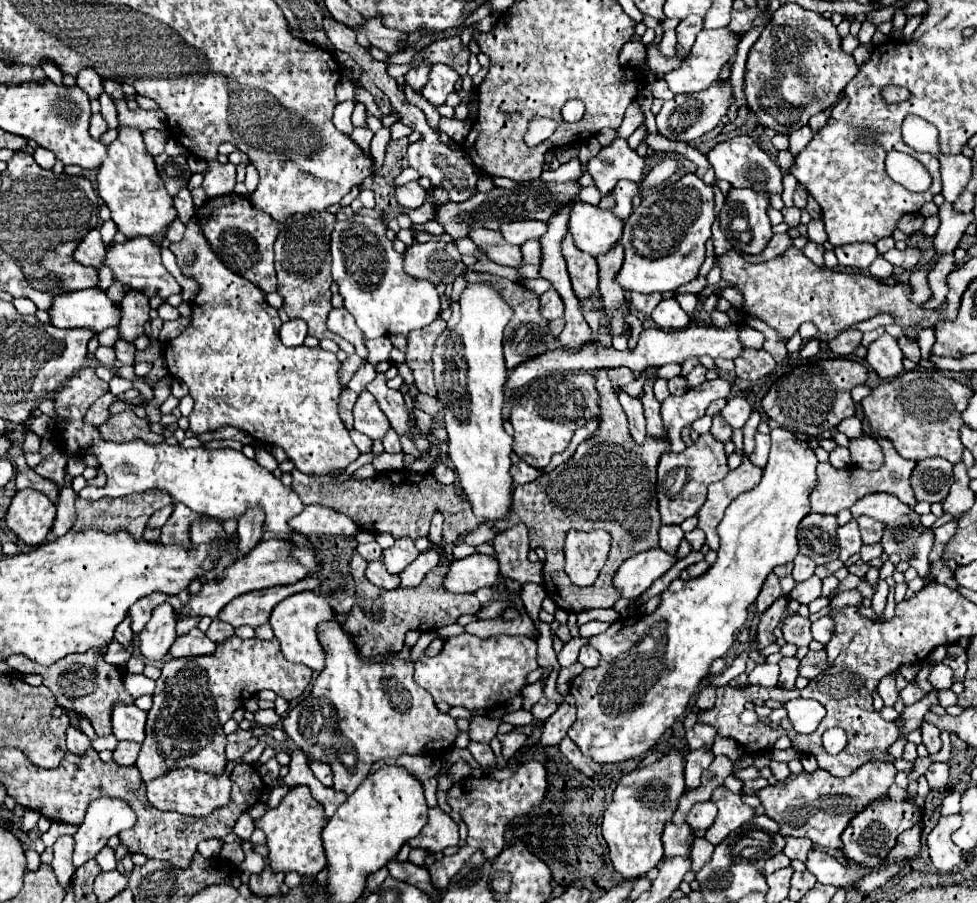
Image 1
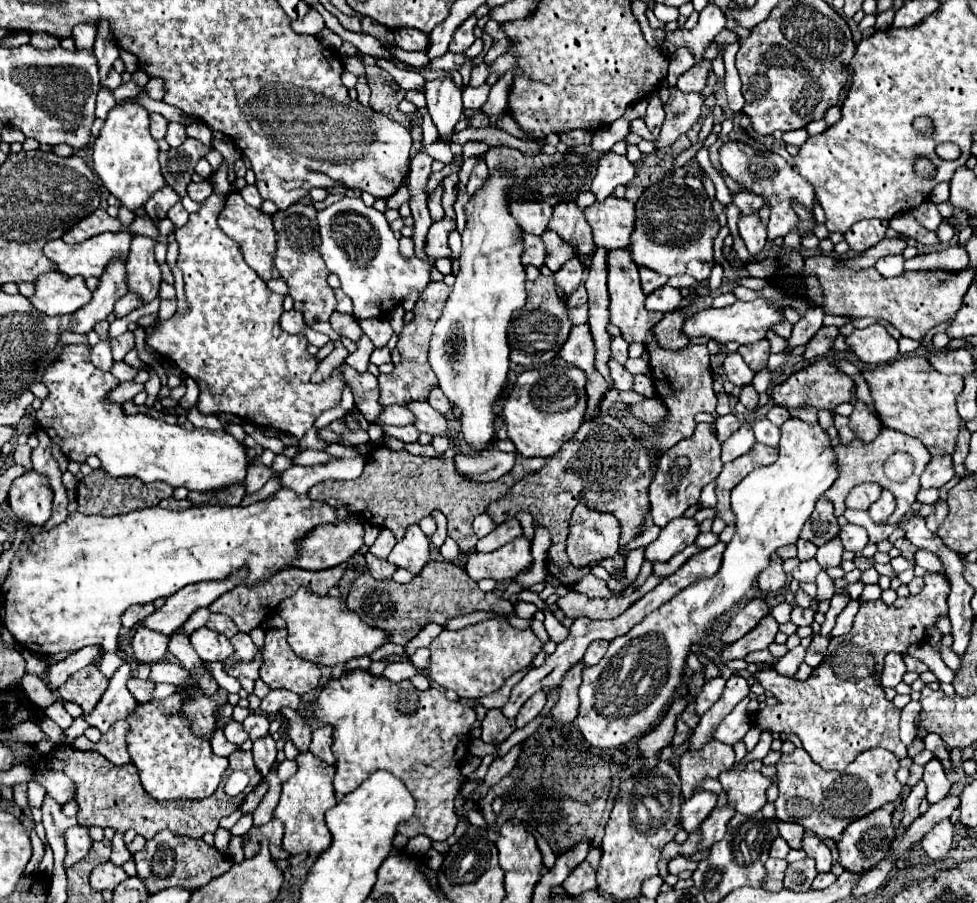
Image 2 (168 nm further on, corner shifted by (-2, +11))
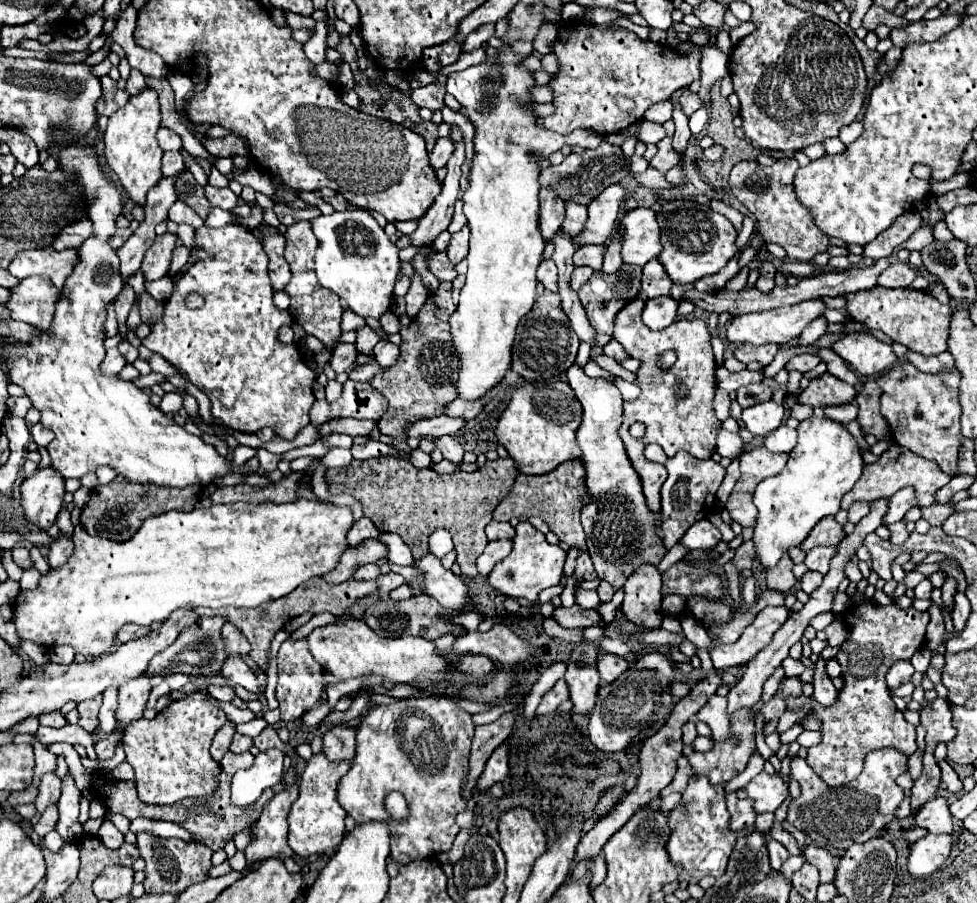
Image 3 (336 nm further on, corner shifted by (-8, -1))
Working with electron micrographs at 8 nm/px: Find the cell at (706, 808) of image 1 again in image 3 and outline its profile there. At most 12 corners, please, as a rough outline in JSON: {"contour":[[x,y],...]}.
{"contour":[[691,777],[667,853],[687,877],[721,877],[737,835],[721,785]]}

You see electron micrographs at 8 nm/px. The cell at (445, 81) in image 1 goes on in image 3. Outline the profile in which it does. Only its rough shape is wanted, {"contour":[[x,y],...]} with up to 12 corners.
{"contour":[[451,127],[455,151],[445,165],[441,193],[419,219],[411,243],[435,241],[449,227],[459,197],[465,143],[461,129]]}

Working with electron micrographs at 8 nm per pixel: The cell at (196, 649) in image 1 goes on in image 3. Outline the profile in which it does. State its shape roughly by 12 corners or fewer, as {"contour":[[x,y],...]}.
{"contour":[[243,655],[227,657],[219,673],[251,693],[265,685],[257,683]]}

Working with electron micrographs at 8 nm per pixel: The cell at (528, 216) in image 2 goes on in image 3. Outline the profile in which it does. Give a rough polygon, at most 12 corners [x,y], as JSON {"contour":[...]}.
{"contour":[[539,193],[539,231],[551,241],[563,223],[565,201]]}

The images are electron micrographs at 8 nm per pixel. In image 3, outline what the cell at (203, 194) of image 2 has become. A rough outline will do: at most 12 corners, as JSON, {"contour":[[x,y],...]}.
{"contour":[[207,185],[205,197],[211,207],[231,211],[237,195],[229,187]]}

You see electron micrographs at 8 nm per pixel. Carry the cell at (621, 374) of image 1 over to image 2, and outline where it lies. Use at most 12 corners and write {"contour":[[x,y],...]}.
{"contour":[[619,335],[611,337],[611,357],[627,361],[629,343]]}

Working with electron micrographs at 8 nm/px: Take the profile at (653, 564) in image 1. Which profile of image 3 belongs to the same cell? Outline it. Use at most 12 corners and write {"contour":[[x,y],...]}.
{"contour":[[707,519],[687,529],[679,539],[683,547],[711,549],[721,533]]}

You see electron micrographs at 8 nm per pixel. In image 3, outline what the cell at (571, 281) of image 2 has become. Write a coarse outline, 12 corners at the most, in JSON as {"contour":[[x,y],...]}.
{"contour":[[577,267],[571,273],[571,287],[577,291],[595,271]]}

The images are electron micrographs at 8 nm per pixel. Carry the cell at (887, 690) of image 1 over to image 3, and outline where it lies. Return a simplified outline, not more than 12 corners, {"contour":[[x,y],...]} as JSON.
{"contour":[[897,661],[887,673],[887,687],[897,689],[915,673],[909,661]]}

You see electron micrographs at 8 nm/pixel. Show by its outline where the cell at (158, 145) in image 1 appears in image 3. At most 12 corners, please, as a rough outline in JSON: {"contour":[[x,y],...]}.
{"contour":[[167,127],[157,131],[163,151],[179,151],[181,137]]}

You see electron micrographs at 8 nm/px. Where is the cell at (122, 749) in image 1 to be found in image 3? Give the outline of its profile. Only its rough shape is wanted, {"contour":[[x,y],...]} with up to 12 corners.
{"contour":[[127,761],[111,771],[111,777],[121,781],[133,781],[131,765]]}

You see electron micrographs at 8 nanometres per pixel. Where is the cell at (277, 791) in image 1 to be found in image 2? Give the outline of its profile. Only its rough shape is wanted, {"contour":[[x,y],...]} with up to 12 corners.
{"contour":[[251,814],[230,829],[231,836],[243,835],[253,826]]}

